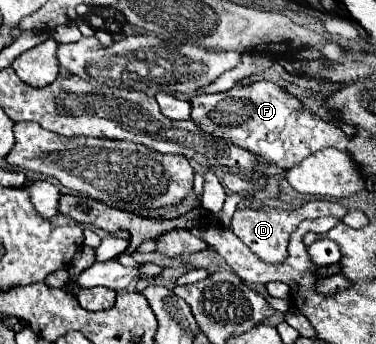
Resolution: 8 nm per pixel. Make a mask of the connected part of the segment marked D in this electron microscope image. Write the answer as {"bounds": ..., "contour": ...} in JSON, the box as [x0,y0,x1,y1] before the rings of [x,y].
{"bounds":[229,200,349,264],"contour":[[[311,200],[311,202],[305,202],[303,206],[293,208],[293,210],[277,210],[277,208],[269,208],[269,206],[263,206],[263,208],[239,208],[235,212],[235,216],[231,218],[229,230],[233,234],[237,234],[263,262],[281,264],[289,256],[289,252],[287,252],[289,238],[303,220],[319,218],[319,216],[335,216],[335,218],[343,220],[343,216],[347,212],[349,210],[341,202],[333,202],[333,200]]]}

